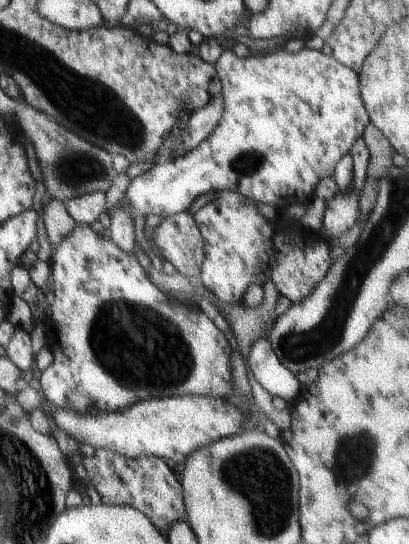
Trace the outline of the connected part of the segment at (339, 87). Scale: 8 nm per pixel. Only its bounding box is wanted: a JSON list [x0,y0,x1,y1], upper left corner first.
[125,48,370,218]

